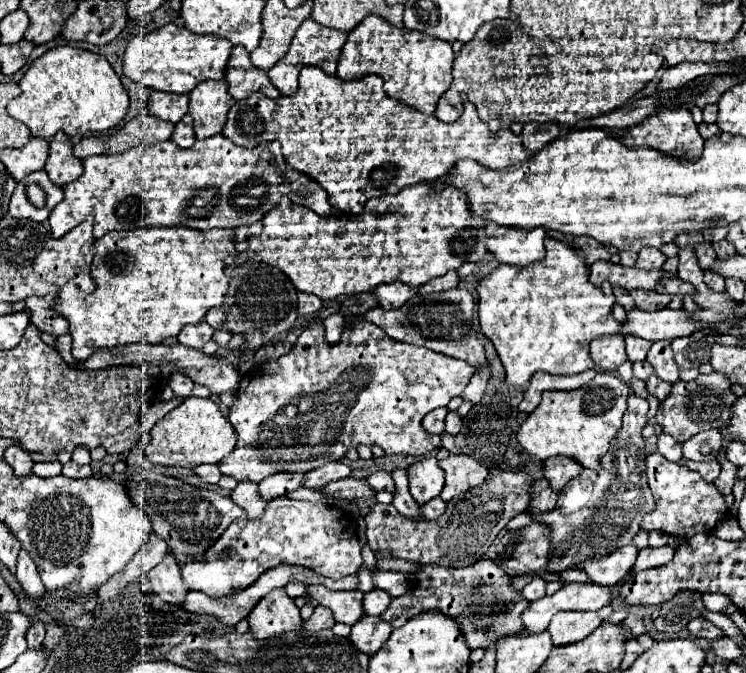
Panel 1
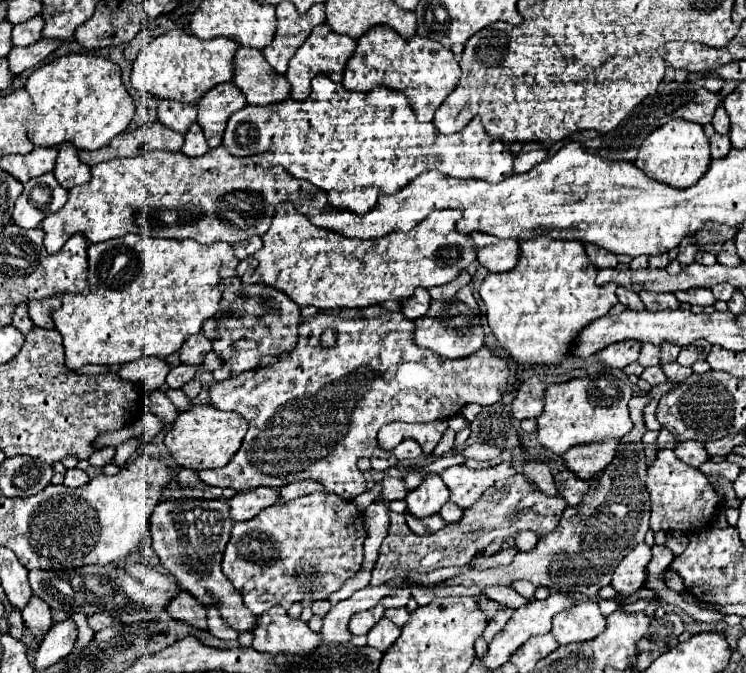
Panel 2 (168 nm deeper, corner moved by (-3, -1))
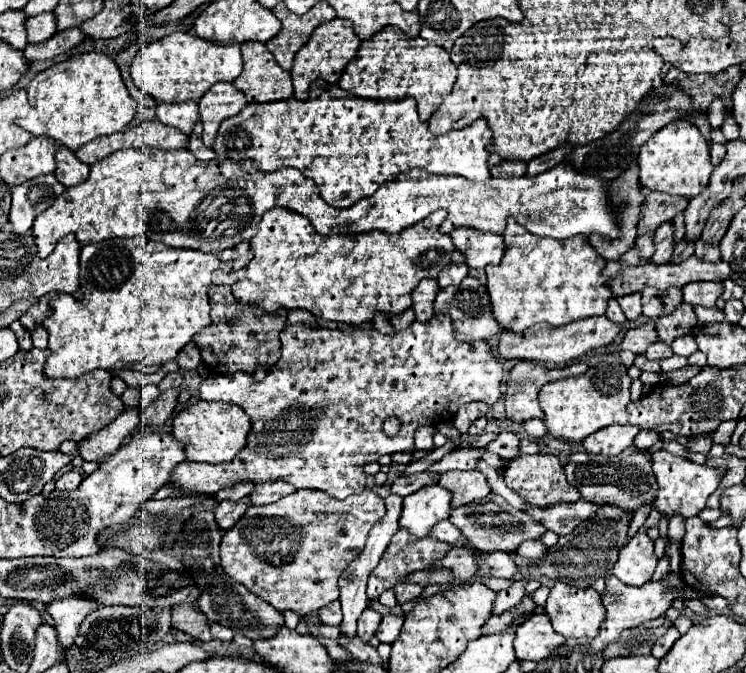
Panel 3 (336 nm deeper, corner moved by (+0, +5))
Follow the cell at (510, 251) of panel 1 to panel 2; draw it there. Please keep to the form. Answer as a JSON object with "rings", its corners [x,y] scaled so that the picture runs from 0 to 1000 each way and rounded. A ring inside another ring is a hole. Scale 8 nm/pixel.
{"rings":[[[635,345],[633,360],[641,368],[641,389],[657,404],[681,404],[694,392],[697,383],[694,357],[670,357],[657,348]]]}

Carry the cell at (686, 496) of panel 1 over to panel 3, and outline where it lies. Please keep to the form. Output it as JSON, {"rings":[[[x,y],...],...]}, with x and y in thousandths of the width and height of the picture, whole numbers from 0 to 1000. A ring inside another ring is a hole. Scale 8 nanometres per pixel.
{"rings":[[[883,669],[873,675],[875,681],[875,701],[883,719],[883,731],[878,740],[878,755],[886,764],[894,764],[894,770],[899,770],[902,764],[913,764],[916,770],[926,770],[934,767],[942,755],[948,740],[964,725],[966,710],[972,707],[969,695],[950,695],[950,692],[940,692],[932,686],[924,686],[913,678],[905,678],[894,669]]]}

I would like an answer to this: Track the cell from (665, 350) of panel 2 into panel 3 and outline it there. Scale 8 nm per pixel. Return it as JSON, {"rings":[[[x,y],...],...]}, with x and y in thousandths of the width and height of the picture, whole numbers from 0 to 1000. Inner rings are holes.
{"rings":[[[918,449],[910,452],[910,458],[905,458],[905,464],[886,470],[878,478],[881,478],[883,505],[891,511],[899,511],[905,502],[924,496],[926,487],[932,487],[932,481],[937,481],[929,455],[918,452]]]}

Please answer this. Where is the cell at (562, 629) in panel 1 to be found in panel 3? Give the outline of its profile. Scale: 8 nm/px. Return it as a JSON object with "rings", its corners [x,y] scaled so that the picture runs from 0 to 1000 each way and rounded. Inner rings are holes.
{"rings":[[[747,865],[736,883],[731,909],[744,939],[757,948],[798,948],[811,921],[811,900],[795,874]]]}

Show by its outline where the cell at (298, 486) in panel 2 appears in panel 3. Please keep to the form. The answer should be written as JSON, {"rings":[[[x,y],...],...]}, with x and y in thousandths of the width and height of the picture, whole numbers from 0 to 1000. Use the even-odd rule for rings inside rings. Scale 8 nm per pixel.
{"rings":[[[358,716],[358,719],[342,719],[339,731],[334,734],[334,743],[339,752],[350,752],[350,749],[366,749],[374,740],[382,740],[387,734],[393,734],[395,725],[390,725],[390,719],[385,716]]]}

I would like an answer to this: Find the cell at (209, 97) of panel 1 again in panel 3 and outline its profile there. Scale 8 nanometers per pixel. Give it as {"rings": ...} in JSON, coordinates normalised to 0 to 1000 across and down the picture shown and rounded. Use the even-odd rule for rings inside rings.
{"rings":[[[288,125],[272,149],[267,149],[267,175],[272,181],[272,214],[283,217],[294,184],[302,175],[315,172],[323,160],[331,158],[331,146],[312,125]]]}

